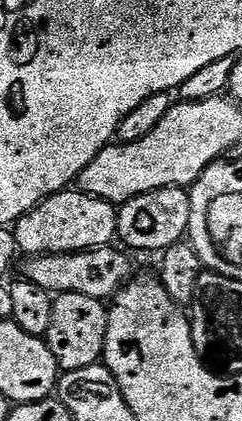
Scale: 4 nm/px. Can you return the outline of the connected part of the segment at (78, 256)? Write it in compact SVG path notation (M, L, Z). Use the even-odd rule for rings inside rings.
M114 246L105 248L93 248L87 252L69 252L68 254L50 254L48 256L36 256L25 261L22 272L20 268L21 279L32 282L40 286L40 290L57 294L60 292L75 292L76 294L88 294L88 298L96 298L103 302L109 301L117 296L118 291L125 288L132 279L130 273L130 260L126 256L118 256Z

